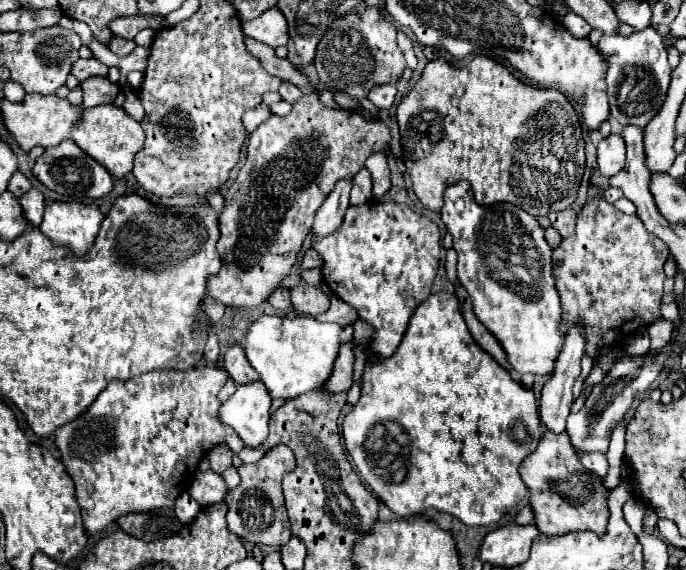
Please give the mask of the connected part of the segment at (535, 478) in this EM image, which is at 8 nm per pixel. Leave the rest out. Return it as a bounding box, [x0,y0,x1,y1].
[520,431,610,535]

